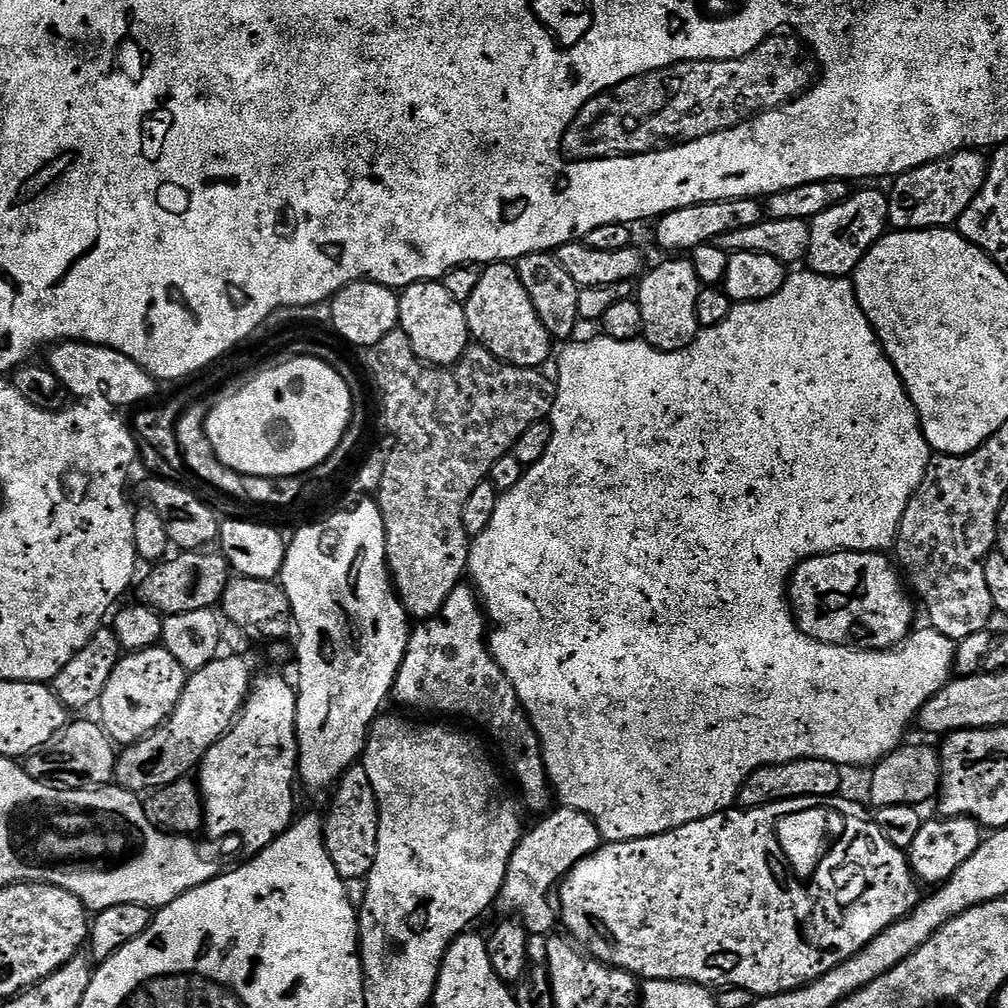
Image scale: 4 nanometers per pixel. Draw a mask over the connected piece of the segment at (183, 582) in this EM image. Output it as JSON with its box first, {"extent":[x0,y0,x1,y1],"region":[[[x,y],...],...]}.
{"extent":[139,551,230,616],"region":[[[181,551],[180,556],[173,555],[163,562],[157,563],[156,568],[144,581],[141,579],[139,599],[149,608],[155,608],[164,616],[186,614],[190,610],[203,608],[215,609],[219,605],[222,594],[230,579],[230,565],[223,555],[208,551]]]}

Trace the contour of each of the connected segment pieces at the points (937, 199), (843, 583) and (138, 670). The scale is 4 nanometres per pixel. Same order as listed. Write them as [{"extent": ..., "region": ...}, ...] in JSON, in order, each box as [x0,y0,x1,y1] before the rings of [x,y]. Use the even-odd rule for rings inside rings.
[{"extent":[888,150,989,232],"region":[[[980,150],[955,152],[940,160],[904,172],[891,181],[888,197],[888,223],[898,232],[920,232],[924,228],[943,228],[959,221],[961,214],[978,198],[988,177],[989,161]]]},{"extent":[788,552,914,650],"region":[[[827,552],[824,556],[812,556],[809,560],[803,560],[788,581],[788,604],[800,632],[823,644],[843,648],[892,650],[901,644],[914,628],[914,600],[897,565],[891,559],[888,561],[888,558],[882,552]]]},{"extent":[98,646,186,745],"region":[[[162,646],[121,655],[118,666],[114,666],[114,674],[110,674],[110,682],[106,682],[106,690],[102,690],[102,698],[98,705],[99,723],[117,745],[133,744],[135,740],[150,735],[168,719],[168,715],[178,706],[178,698],[184,689],[185,679],[186,673],[178,658],[174,658],[174,654],[170,654]]]}]

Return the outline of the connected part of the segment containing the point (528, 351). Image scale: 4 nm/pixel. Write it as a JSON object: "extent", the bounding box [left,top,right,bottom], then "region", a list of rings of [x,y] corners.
{"extent":[463,262,553,369],"region":[[[497,262],[487,265],[481,271],[474,294],[463,301],[463,306],[471,339],[499,360],[519,368],[543,369],[544,363],[551,356],[553,359],[552,335],[546,326],[542,326],[542,318],[538,318],[538,310],[534,310],[534,302],[530,294],[526,294],[522,278],[518,278],[515,263]]]}

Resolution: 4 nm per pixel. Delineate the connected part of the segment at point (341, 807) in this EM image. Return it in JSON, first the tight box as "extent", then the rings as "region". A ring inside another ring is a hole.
{"extent":[324,766,380,882],"region":[[[353,766],[340,777],[332,794],[332,809],[324,820],[324,845],[345,882],[363,881],[374,866],[378,850],[380,811],[374,786],[370,786],[370,777],[362,766]]]}

